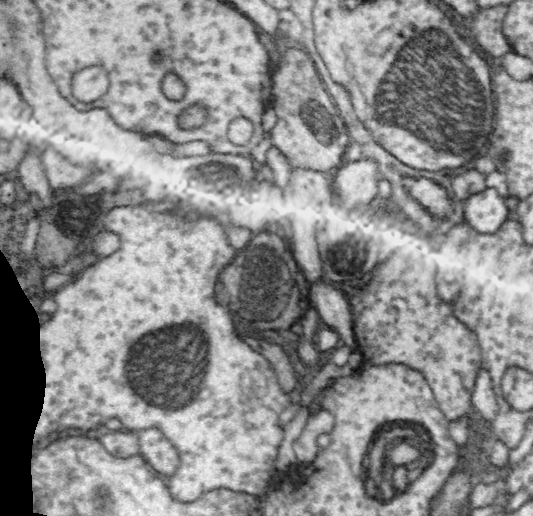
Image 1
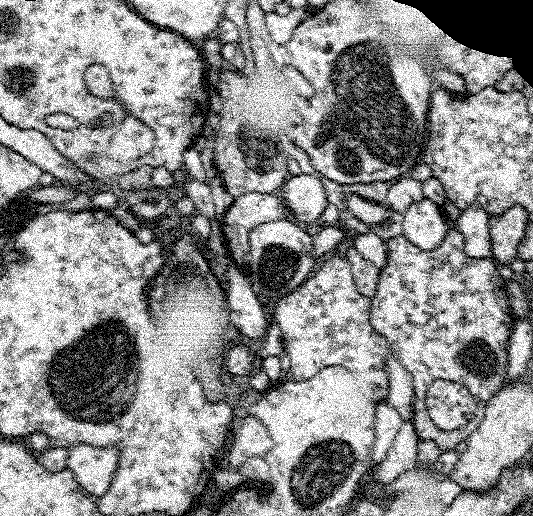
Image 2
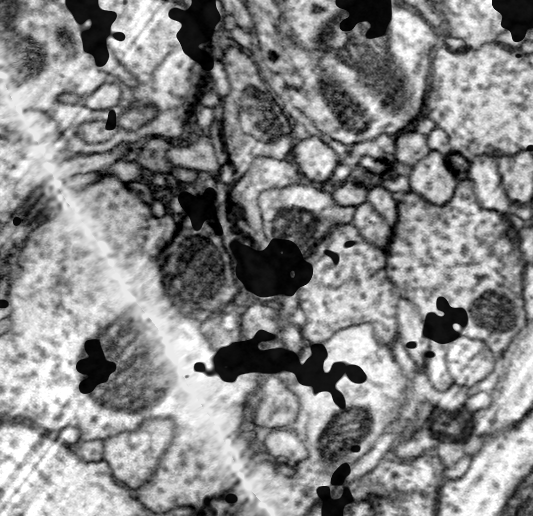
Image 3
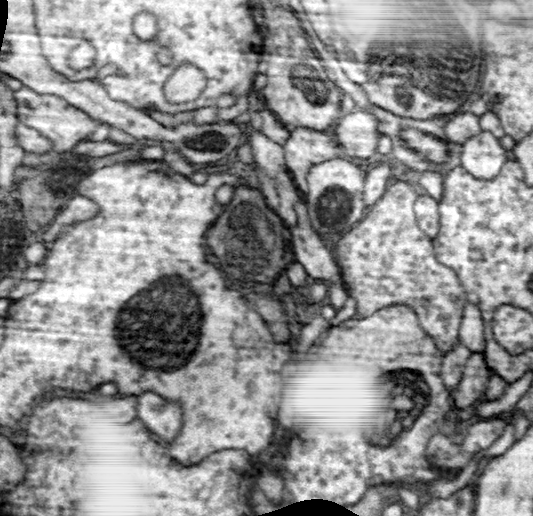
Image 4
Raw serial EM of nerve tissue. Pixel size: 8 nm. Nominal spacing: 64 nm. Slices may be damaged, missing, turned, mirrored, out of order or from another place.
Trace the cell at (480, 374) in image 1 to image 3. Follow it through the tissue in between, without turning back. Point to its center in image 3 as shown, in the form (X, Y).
(414, 334)

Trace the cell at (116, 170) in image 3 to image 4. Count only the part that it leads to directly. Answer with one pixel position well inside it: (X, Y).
(157, 152)

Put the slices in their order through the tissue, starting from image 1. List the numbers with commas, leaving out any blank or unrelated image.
1, 4, 2, 3

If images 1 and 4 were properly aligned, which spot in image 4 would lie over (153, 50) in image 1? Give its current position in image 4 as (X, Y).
(140, 20)

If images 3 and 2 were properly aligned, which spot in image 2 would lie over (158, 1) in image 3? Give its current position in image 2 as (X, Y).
(158, 31)

